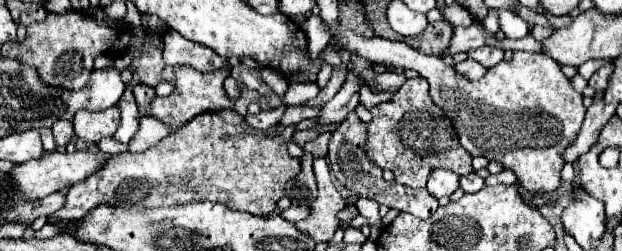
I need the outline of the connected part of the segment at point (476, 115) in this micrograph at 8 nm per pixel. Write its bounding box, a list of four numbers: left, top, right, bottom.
[328,26,586,194]

